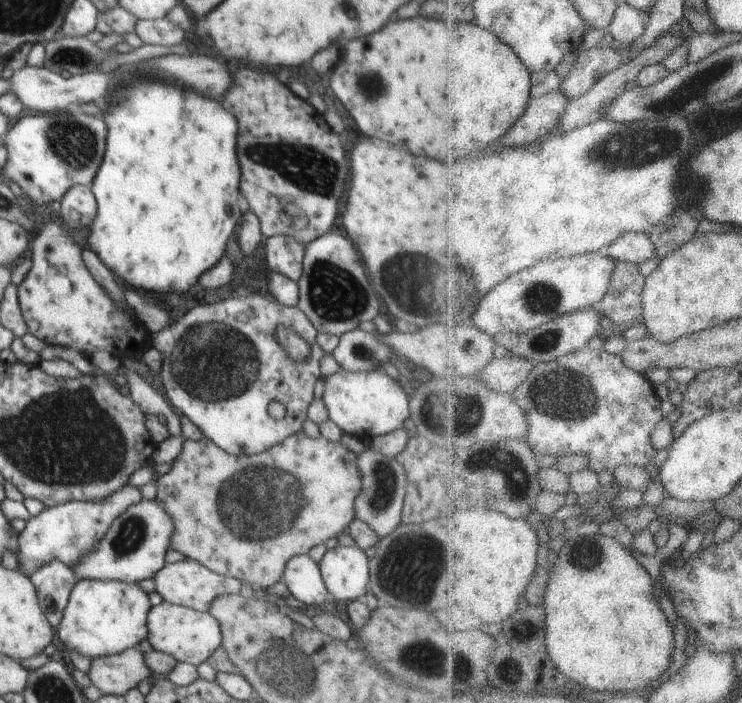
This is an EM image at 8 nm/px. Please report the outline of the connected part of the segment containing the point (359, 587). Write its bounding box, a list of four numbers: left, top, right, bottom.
[319,545,369,603]

